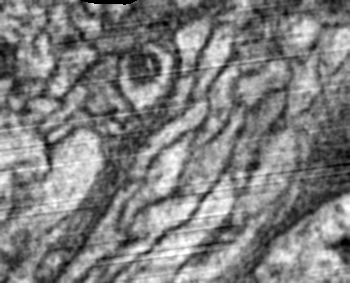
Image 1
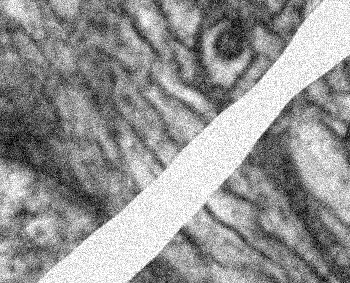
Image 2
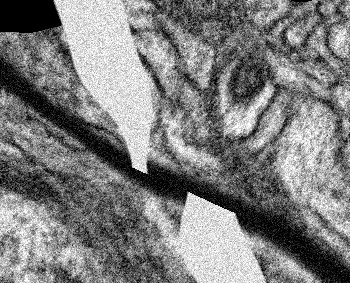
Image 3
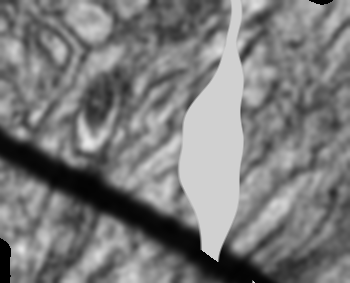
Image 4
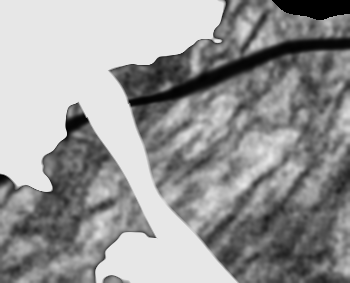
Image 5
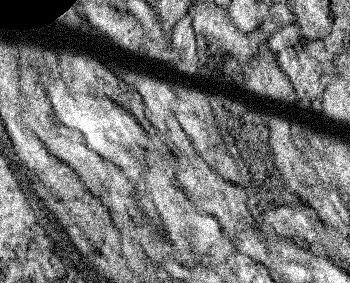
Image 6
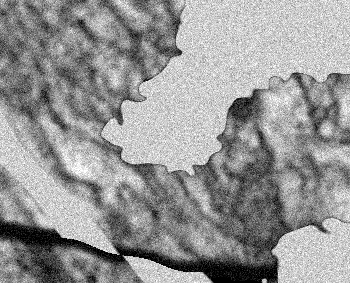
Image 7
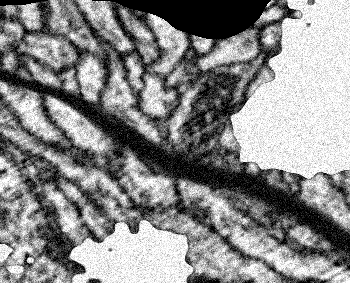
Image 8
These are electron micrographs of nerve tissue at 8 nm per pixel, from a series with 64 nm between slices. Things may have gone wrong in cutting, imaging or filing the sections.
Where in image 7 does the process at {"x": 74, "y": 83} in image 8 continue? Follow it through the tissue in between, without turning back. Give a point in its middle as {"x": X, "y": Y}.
{"x": 83, "y": 95}

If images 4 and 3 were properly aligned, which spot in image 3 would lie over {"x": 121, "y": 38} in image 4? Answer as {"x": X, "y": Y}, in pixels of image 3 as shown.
{"x": 230, "y": 25}

